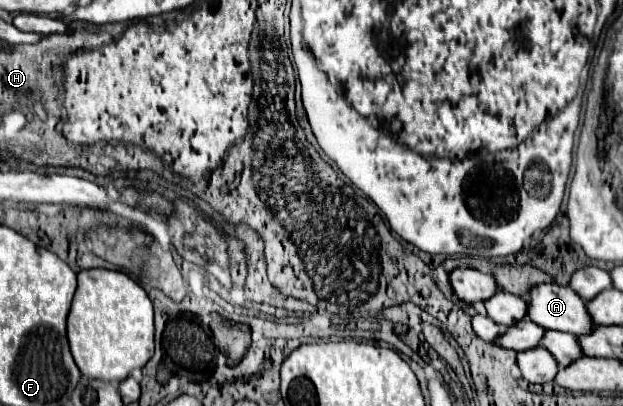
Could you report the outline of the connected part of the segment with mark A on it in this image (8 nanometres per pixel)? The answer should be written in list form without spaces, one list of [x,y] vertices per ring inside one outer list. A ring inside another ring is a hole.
[[[541,283],[531,289],[529,319],[545,329],[589,335],[595,327],[585,299],[581,299],[571,287],[559,287],[555,283]]]

